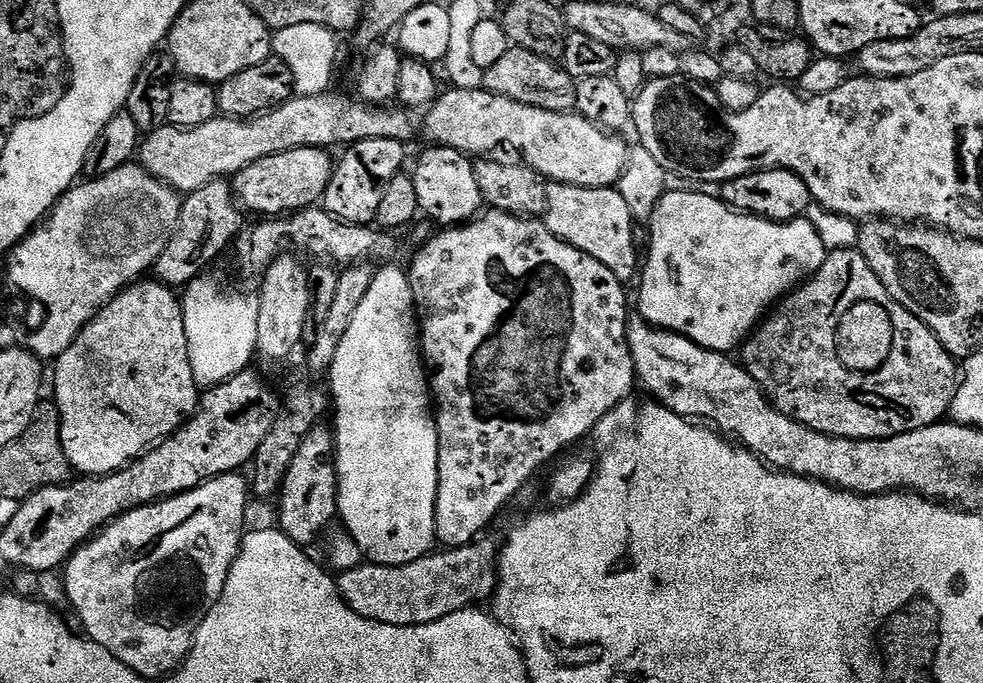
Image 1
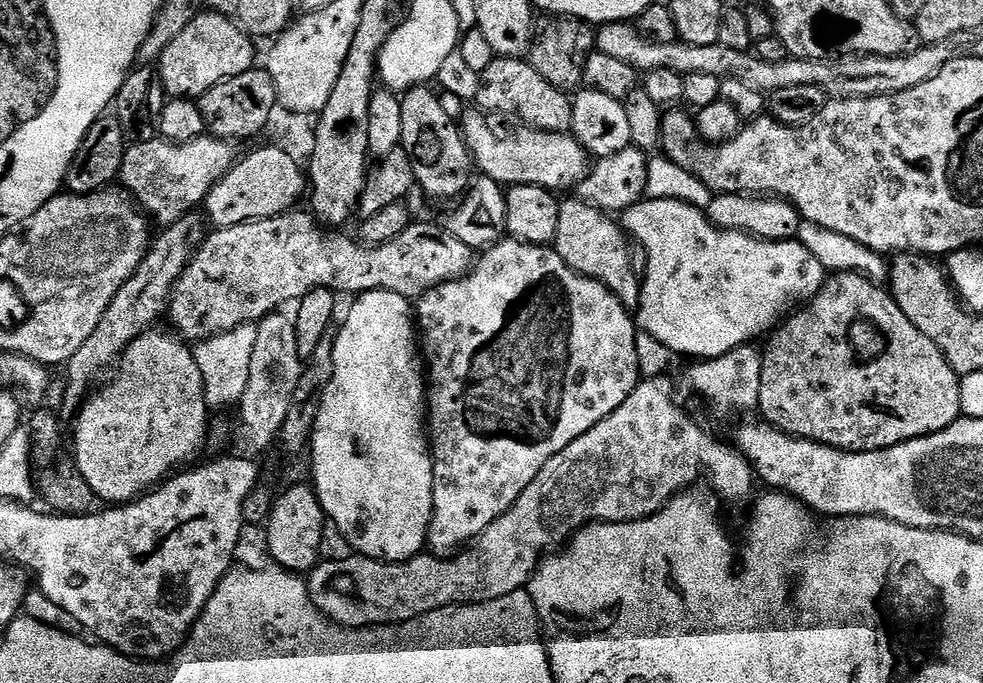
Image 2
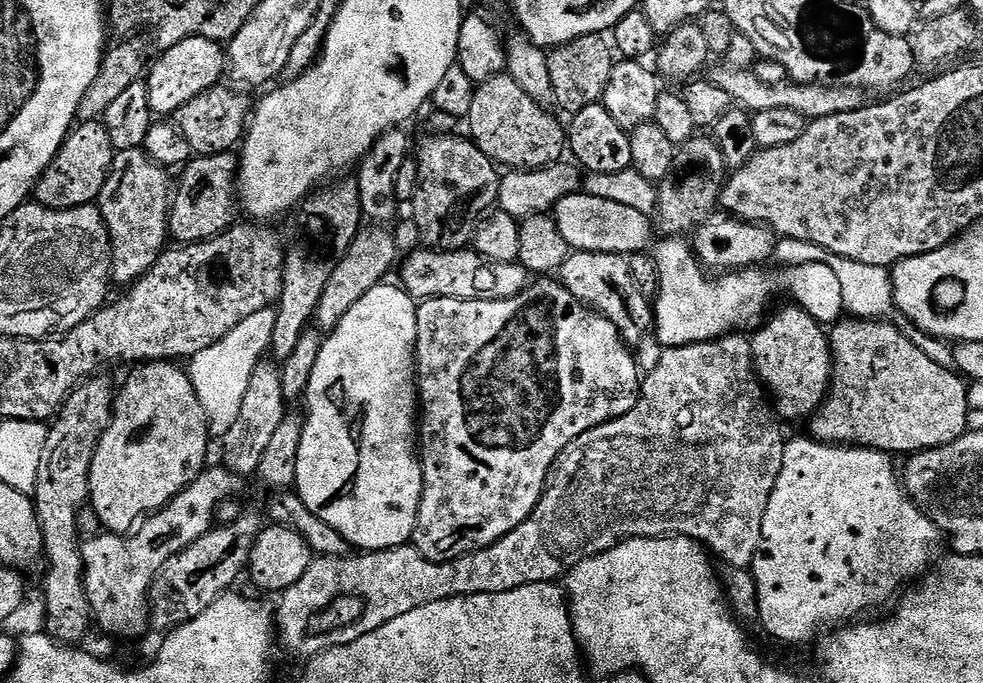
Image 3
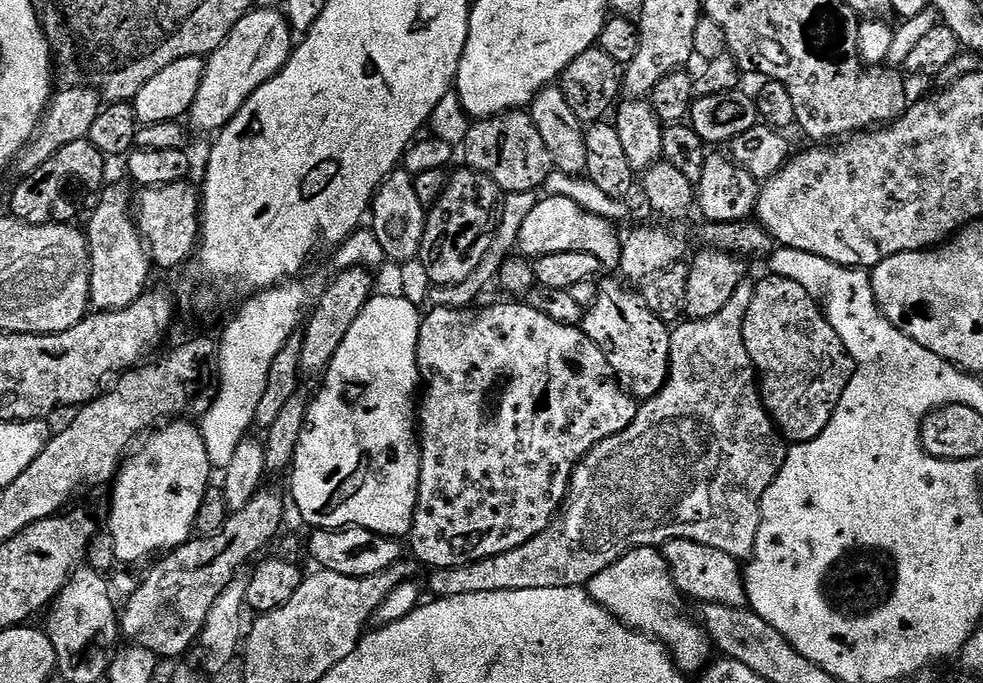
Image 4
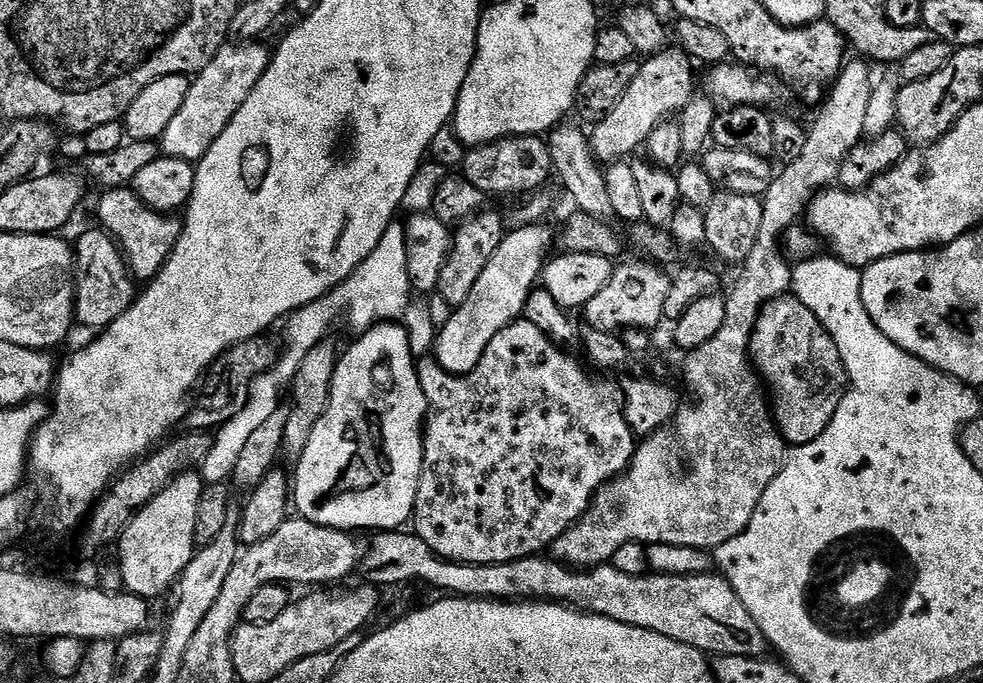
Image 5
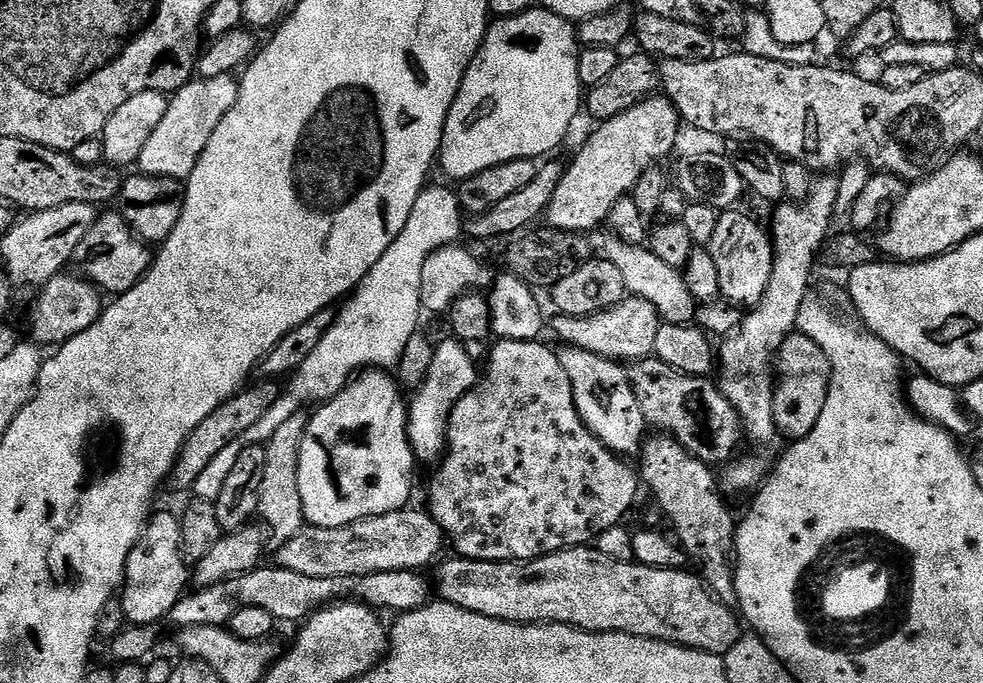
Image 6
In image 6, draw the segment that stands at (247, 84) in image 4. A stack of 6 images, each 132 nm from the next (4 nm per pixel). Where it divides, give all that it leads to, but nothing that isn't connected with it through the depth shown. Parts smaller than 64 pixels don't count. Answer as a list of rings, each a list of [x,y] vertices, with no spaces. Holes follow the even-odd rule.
[[[231,75],[219,76],[218,78],[193,78],[177,90],[171,93],[166,118],[150,134],[146,147],[142,149],[138,161],[138,168],[145,176],[161,176],[162,178],[174,178],[181,182],[187,181],[190,174],[194,174],[194,166],[198,166],[198,158],[202,150],[206,150],[206,142],[210,142],[210,134],[218,130],[218,122],[230,114],[234,102],[240,93],[239,83]]]

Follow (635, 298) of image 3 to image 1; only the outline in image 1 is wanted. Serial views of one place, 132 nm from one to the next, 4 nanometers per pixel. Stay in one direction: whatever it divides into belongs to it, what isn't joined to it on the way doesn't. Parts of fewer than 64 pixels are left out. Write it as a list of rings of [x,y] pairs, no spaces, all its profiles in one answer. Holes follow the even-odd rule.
[[[548,184],[546,210],[542,217],[544,224],[558,238],[570,246],[598,258],[614,278],[621,282],[635,281],[638,276],[638,250],[634,246],[632,229],[634,219],[630,206],[616,186],[610,188],[587,188],[573,184]]]

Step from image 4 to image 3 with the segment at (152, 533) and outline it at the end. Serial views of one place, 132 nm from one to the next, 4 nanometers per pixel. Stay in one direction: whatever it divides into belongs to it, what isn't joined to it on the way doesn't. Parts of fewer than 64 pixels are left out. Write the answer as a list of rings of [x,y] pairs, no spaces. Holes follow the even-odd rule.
[[[154,360],[145,362],[139,366],[133,367],[128,376],[128,381],[124,384],[124,389],[119,389],[118,395],[114,400],[114,411],[112,414],[112,424],[104,431],[102,438],[98,442],[98,450],[94,454],[94,462],[90,470],[90,506],[98,514],[101,529],[107,530],[112,534],[128,534],[133,531],[145,518],[152,515],[153,512],[161,512],[172,499],[178,494],[182,494],[188,486],[199,478],[200,473],[204,471],[208,460],[208,440],[210,441],[210,425],[206,418],[206,410],[202,402],[198,402],[198,394],[192,385],[192,378],[187,371],[176,362],[167,360]]]

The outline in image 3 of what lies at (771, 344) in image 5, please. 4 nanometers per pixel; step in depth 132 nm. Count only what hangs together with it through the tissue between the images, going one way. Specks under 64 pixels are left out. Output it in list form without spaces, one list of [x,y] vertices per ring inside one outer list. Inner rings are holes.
[[[793,304],[775,312],[753,333],[752,360],[757,377],[771,398],[777,417],[784,422],[805,421],[820,408],[831,391],[832,372],[835,360],[832,359],[831,339],[825,327],[812,315],[806,314],[804,308]]]

